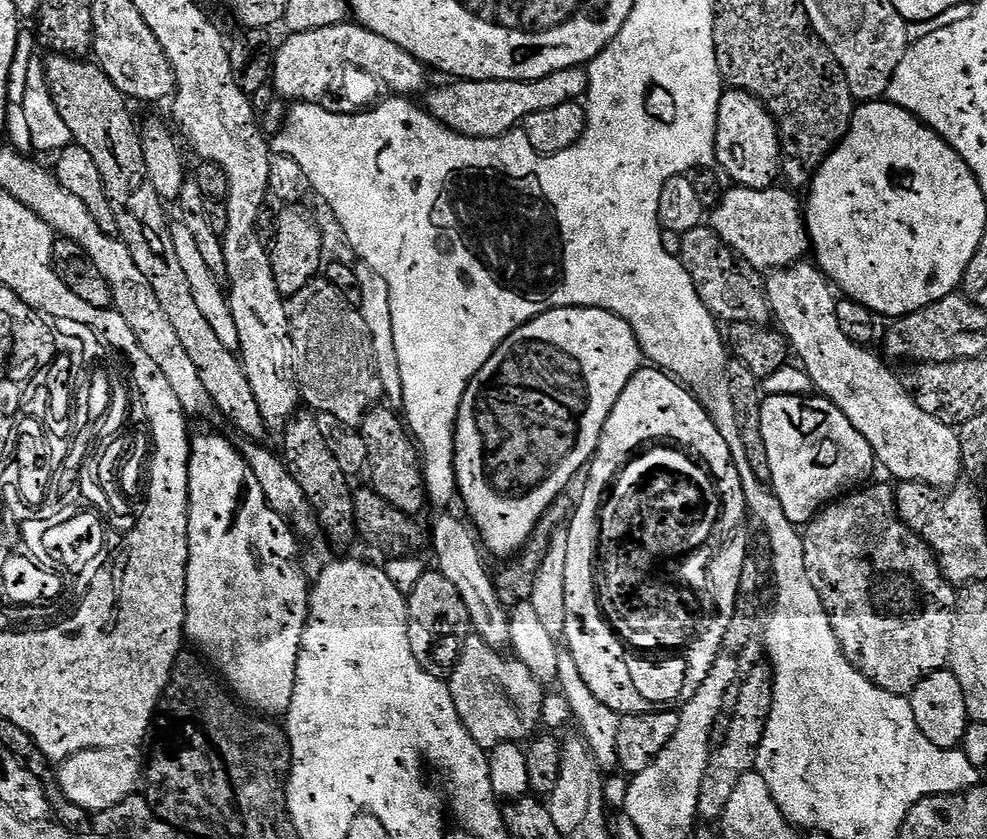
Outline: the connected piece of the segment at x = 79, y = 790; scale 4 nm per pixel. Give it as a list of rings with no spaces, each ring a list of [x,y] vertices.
[[[137,745],[125,748],[91,748],[82,750],[70,758],[59,761],[54,775],[62,794],[71,804],[78,806],[85,814],[105,812],[126,798],[137,795],[142,784],[142,775],[146,762],[145,753],[140,753]]]

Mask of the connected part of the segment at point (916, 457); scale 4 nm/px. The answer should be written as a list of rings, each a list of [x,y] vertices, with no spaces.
[[[801,262],[775,269],[767,273],[766,291],[775,323],[788,339],[795,359],[797,356],[801,360],[797,361],[812,379],[813,389],[850,418],[854,430],[870,442],[879,467],[881,464],[900,482],[916,480],[932,488],[951,489],[962,476],[957,429],[926,414],[904,389],[903,379],[896,377],[879,355],[876,357],[863,344],[850,342],[838,330],[837,297],[832,296],[833,285],[819,267]]]

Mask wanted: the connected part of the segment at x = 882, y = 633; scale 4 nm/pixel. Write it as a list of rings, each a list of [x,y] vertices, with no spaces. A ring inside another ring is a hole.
[[[891,483],[889,485],[872,484],[869,488],[862,489],[861,492],[856,491],[849,491],[821,508],[803,529],[806,574],[810,578],[810,582],[814,582],[814,590],[818,590],[818,598],[822,598],[822,606],[830,618],[830,626],[834,626],[834,634],[838,638],[838,642],[849,662],[867,680],[874,682],[882,690],[886,690],[890,694],[911,697],[912,691],[918,686],[918,682],[922,682],[930,674],[948,668],[950,642],[954,638],[957,589],[942,574],[940,562],[936,559],[936,553],[929,548],[928,543],[918,534],[914,534],[914,530],[910,530],[902,522],[902,518],[896,509],[896,490]]]

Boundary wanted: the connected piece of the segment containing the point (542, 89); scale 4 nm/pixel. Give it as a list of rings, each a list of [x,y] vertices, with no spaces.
[[[578,67],[546,74],[541,80],[456,80],[444,83],[448,84],[433,87],[423,97],[426,111],[460,136],[494,138],[523,125],[524,119],[530,114],[538,114],[538,110],[550,110],[571,100],[579,101],[588,91],[588,73]]]

